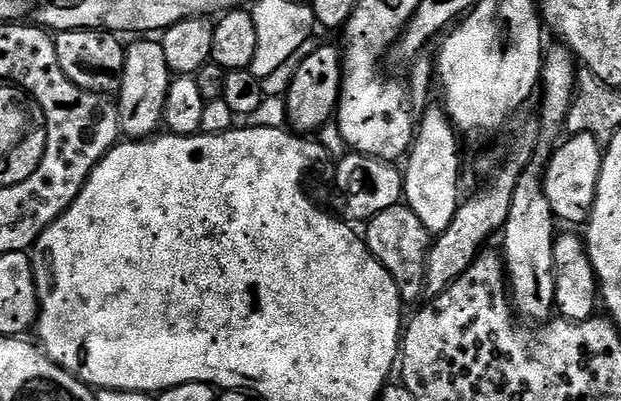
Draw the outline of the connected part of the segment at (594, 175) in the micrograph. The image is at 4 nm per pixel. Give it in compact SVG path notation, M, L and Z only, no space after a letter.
M576 132L567 138L567 141L564 139L552 151L551 158L547 161L543 189L549 198L549 206L556 221L563 223L564 220L567 224L583 226L591 217L597 198L597 182L603 165L604 149L601 147L600 137L593 136L589 132Z

